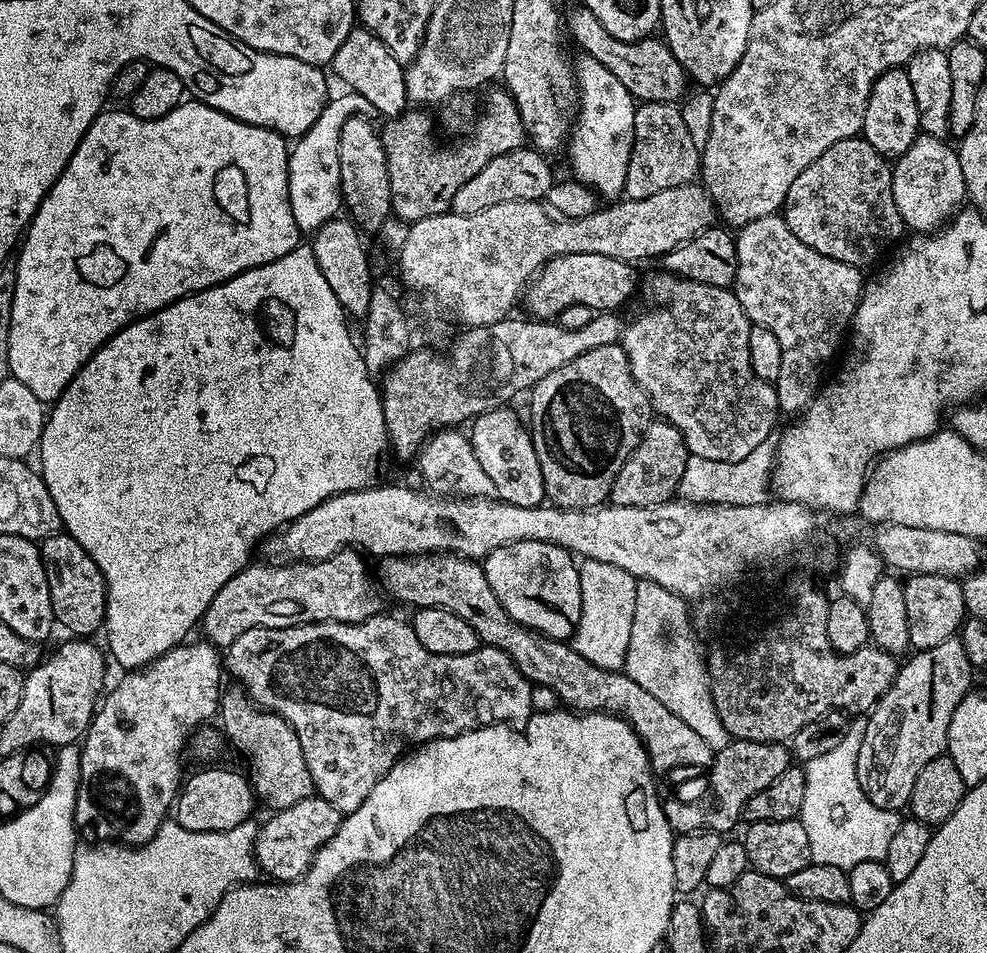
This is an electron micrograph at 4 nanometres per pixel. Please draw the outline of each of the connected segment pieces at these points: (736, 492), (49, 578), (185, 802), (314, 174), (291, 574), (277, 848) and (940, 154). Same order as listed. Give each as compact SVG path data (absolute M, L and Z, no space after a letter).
M769 438L758 445L758 450L746 454L738 462L714 462L711 458L689 455L686 470L678 489L681 501L690 504L729 504L730 506L754 506L763 504L770 496L772 466L776 462L776 440Z
M63 530L39 541L38 547L57 625L73 637L92 638L96 631L99 633L103 629L104 615L108 613L108 587L102 578L102 570L98 570L94 558L90 558L90 554L86 554L86 550Z
M216 766L205 767L208 768L205 770L205 772L196 772L193 774L192 777L189 778L189 780L187 777L187 779L183 781L182 787L174 801L175 823L181 824L182 827L186 829L186 831L188 832L224 832L228 828L233 828L234 826L238 826L239 824L245 823L245 821L247 821L249 817L251 817L248 815L250 815L252 812L252 804L254 805L254 800L253 800L254 793L250 787L249 777L245 775L245 773L243 776L243 774L240 772L231 772L231 770L228 768L212 768L212 767L216 767Z
M346 90L342 92L342 95L336 97L331 97L328 101L326 107L323 108L322 114L318 116L318 121L315 122L314 126L310 128L309 131L306 132L304 136L299 137L291 147L288 155L288 164L287 164L287 190L290 194L290 210L293 211L294 222L298 226L300 232L302 234L314 234L318 229L322 227L329 220L335 219L339 215L339 211L343 207L343 196L341 194L341 166L339 165L339 139L342 136L342 127L343 123L350 117L358 116L358 115L371 115L373 113L373 108L370 106L370 102L367 101L362 94L358 94L357 92Z
M345 550L325 560L311 562L249 563L248 567L241 570L237 576L230 578L230 582L226 582L226 586L222 586L218 594L214 594L210 606L204 612L203 639L207 643L215 644L217 649L227 650L234 642L234 638L238 638L238 634L251 628L293 628L299 624L323 624L325 622L360 624L363 620L369 620L371 616L381 611L381 593L374 583L373 573L372 576L368 573L363 559L365 560L365 557L359 551Z
M315 794L269 817L257 829L256 863L263 873L265 871L272 875L269 877L279 883L288 883L307 873L316 852L325 842L336 836L337 830L343 825L342 813Z
M921 134L910 150L906 150L906 154L897 157L892 164L894 206L898 206L898 214L902 214L905 225L913 233L932 234L943 229L965 203L966 182L962 178L960 153L948 143L947 139L939 140Z

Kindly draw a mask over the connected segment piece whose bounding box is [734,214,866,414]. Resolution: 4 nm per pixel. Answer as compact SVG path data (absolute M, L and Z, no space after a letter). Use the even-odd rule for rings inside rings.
M777 214L767 216L766 218L756 218L754 222L750 222L746 226L742 226L734 236L736 241L736 282L734 291L738 302L742 306L742 310L746 314L746 318L753 326L766 326L766 330L770 330L774 334L774 338L778 338L778 346L782 349L782 370L778 370L778 378L774 382L776 393L778 394L778 406L781 413L800 414L807 408L808 403L812 401L816 393L820 391L825 383L826 376L823 376L824 367L831 362L836 356L836 351L841 351L842 345L845 343L846 337L849 335L852 327L852 319L858 310L858 302L864 295L864 285L866 283L861 269L850 266L846 262L838 262L834 258L826 258L826 254L818 254L818 250L810 250L810 246L806 246L806 242L801 242L794 230L790 230L790 226L786 226L783 215Z

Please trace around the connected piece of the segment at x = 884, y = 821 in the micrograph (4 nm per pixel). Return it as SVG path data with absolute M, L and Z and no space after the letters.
M864 718L853 720L856 721L848 729L843 730L835 748L803 765L806 794L802 798L798 817L801 826L806 830L806 838L810 838L812 863L838 866L845 870L858 866L858 862L883 861L886 850L890 850L890 841L894 839L894 834L898 834L898 826L902 819L899 811L887 812L884 808L874 806L870 802L870 798L866 798L866 794L858 782L858 770L856 769L858 750L862 746L862 738L866 734L868 722Z

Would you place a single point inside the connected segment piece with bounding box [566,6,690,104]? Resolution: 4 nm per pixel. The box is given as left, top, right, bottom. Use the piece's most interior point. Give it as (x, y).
(647, 68)

